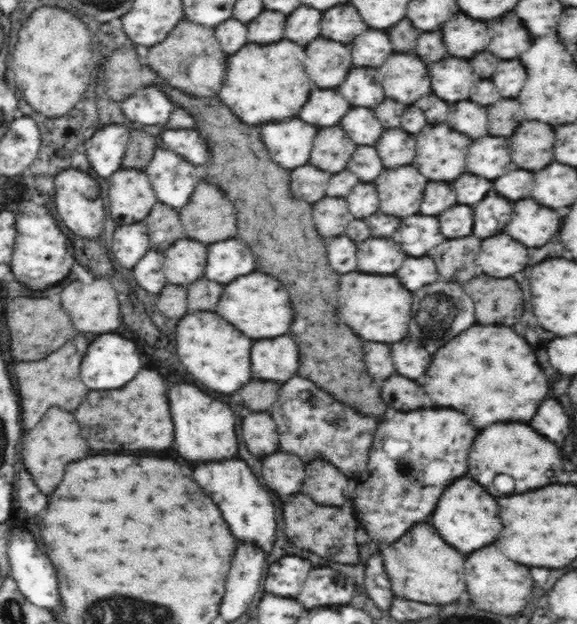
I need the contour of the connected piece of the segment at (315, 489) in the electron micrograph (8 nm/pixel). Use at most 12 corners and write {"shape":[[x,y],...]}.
{"shape":[[327,460],[306,463],[302,492],[346,506],[355,480]]}

